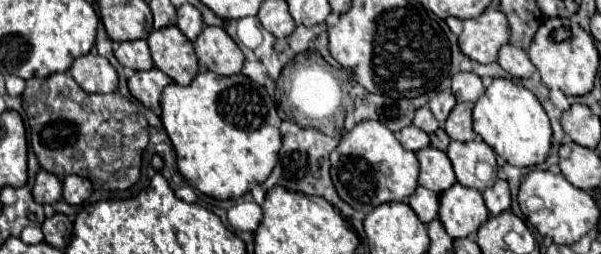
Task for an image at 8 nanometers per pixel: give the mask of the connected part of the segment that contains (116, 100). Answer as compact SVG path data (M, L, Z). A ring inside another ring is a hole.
M55 73L45 79L33 77L27 81L27 89L23 93L23 109L31 125L31 145L45 171L57 175L59 179L67 175L83 175L83 177L99 175L101 181L103 175L103 187L113 191L129 189L131 185L137 183L141 169L141 155L149 143L149 125L145 115L139 111L139 107L131 99L123 97L119 91L107 95L85 93L69 73Z

